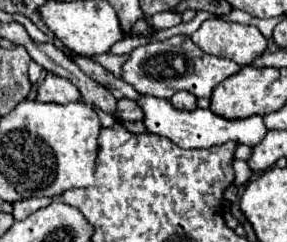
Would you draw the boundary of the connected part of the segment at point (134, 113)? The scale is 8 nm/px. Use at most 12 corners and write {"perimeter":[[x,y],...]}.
{"perimeter":[[119,99],[117,121],[141,121],[143,111],[131,99]]}

